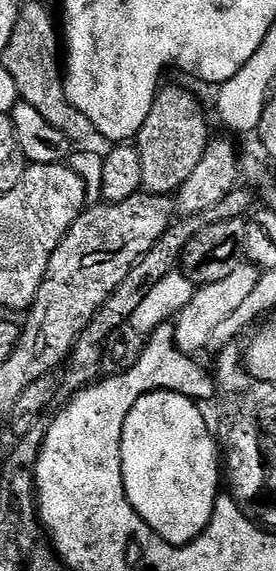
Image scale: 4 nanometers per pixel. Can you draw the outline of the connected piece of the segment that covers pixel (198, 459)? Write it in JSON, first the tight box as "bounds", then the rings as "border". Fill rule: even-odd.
{"bounds":[122,390,220,548],"border":[[[156,390],[130,409],[123,424],[122,475],[128,502],[160,538],[180,548],[204,533],[220,496],[218,447],[206,419],[187,394]]]}

